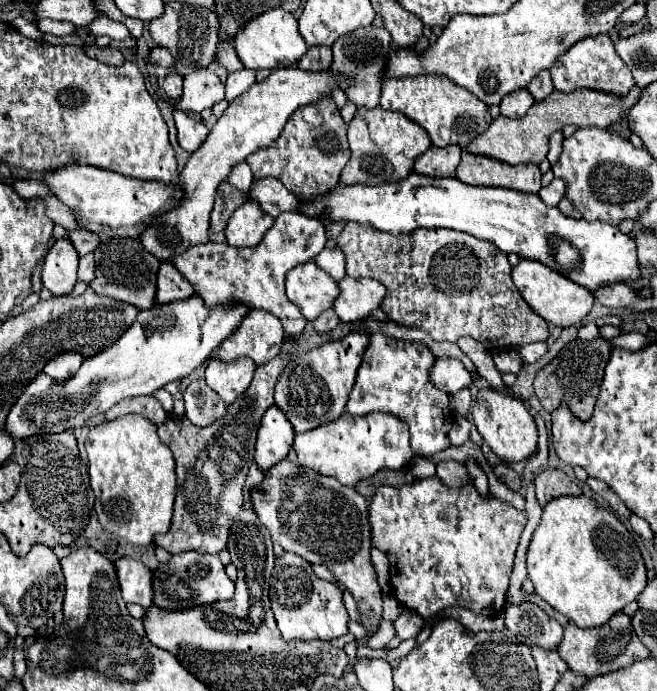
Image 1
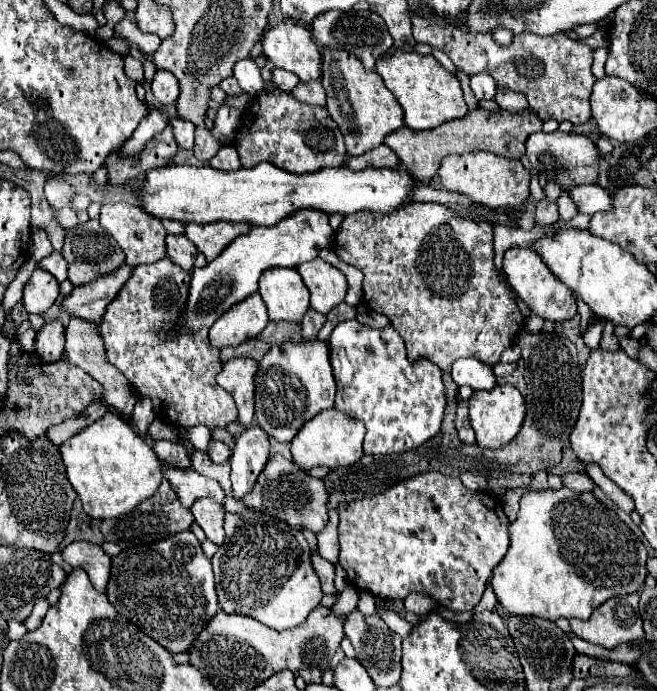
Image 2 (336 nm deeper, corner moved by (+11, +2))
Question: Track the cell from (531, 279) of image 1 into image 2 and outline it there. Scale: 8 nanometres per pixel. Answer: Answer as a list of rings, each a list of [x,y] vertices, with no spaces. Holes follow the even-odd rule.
[[[513,247],[505,253],[503,259],[503,273],[507,275],[509,285],[515,289],[515,293],[519,295],[519,299],[539,317],[547,319],[547,321],[565,321],[571,319],[573,315],[577,315],[577,299],[571,291],[565,289],[565,285],[561,285],[553,273],[549,271],[549,267],[541,261],[541,257],[537,257],[537,253],[529,247],[519,249]]]

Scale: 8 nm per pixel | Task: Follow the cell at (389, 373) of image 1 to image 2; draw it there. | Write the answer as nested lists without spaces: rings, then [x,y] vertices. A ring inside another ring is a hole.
[[[357,319],[343,321],[333,329],[329,347],[337,381],[335,409],[365,423],[365,455],[409,451],[439,433],[445,409],[441,369],[425,359],[409,361],[405,343],[391,325],[377,331]]]

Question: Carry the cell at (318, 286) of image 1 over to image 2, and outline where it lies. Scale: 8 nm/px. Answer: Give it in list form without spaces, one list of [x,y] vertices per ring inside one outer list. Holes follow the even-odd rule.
[[[283,267],[267,269],[259,279],[259,295],[267,305],[271,321],[301,321],[309,309],[309,291],[295,269],[283,269]]]

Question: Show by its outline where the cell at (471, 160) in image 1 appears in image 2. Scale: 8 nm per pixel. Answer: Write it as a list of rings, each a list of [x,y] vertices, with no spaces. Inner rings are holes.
[[[487,151],[445,157],[441,161],[439,181],[445,189],[459,191],[471,197],[475,203],[487,205],[491,209],[517,207],[529,195],[529,171],[523,167],[523,163],[519,159],[507,159],[507,157],[487,153]]]

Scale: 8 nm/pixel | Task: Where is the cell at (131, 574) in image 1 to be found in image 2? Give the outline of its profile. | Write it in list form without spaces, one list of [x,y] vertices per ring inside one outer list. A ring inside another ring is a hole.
[[[75,541],[75,543],[67,545],[61,551],[61,555],[71,567],[85,569],[93,587],[99,593],[105,593],[107,583],[109,583],[109,573],[111,573],[111,557],[103,551],[103,547],[99,547],[95,543]]]

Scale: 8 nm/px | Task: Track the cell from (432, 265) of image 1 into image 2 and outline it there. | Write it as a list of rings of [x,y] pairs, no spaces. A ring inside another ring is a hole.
[[[413,203],[413,205],[405,205],[405,209],[397,209],[397,213],[355,213],[353,217],[345,217],[341,227],[335,233],[335,245],[333,245],[335,255],[357,267],[365,277],[363,277],[363,301],[367,303],[369,309],[383,313],[391,319],[391,325],[399,331],[399,335],[403,337],[405,345],[407,345],[407,355],[411,359],[431,359],[433,363],[437,363],[443,371],[449,371],[449,365],[461,357],[475,357],[487,365],[495,365],[499,363],[499,357],[505,349],[509,349],[511,345],[515,345],[515,339],[521,331],[521,327],[525,325],[525,317],[521,313],[521,309],[517,307],[517,301],[511,295],[511,289],[507,285],[507,281],[499,275],[495,263],[493,263],[493,225],[487,223],[485,219],[479,217],[463,217],[453,213],[451,209],[437,205],[437,203]]]

